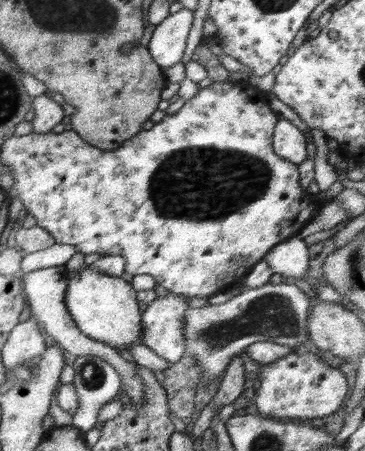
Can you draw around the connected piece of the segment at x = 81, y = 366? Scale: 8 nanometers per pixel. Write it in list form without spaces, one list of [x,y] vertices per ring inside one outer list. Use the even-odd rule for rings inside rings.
[[[94,354],[77,356],[72,366],[75,374],[71,385],[78,396],[73,426],[84,433],[95,428],[100,408],[121,391],[122,378],[114,366]]]

